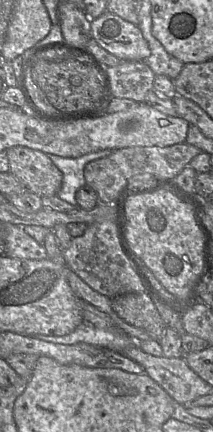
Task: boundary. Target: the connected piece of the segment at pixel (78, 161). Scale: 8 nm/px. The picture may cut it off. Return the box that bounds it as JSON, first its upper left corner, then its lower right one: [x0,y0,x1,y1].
[47,149,113,208]

